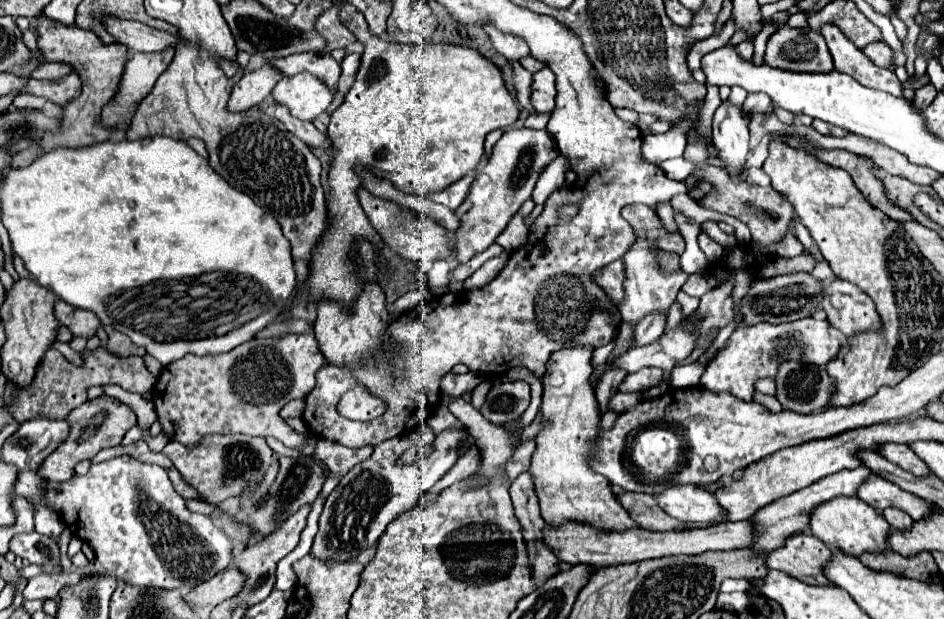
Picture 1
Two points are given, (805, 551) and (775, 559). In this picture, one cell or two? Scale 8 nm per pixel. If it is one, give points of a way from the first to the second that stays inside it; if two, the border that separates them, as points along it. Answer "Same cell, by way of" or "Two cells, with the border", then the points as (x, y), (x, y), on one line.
Same cell, by way of (794, 563)

